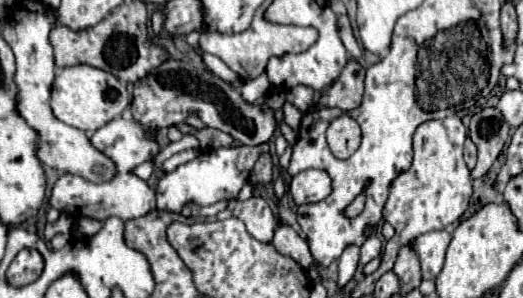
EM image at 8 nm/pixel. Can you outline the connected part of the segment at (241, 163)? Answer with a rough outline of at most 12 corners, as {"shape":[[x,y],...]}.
{"shape":[[231,145],[201,151],[161,177],[157,209],[237,197],[259,155]]}

